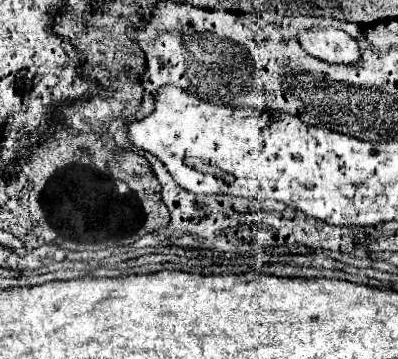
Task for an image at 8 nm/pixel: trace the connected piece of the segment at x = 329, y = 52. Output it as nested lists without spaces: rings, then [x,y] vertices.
[[[327,27],[327,29],[309,29],[299,31],[299,43],[313,57],[327,63],[355,65],[361,61],[361,49],[357,41],[345,31]]]

